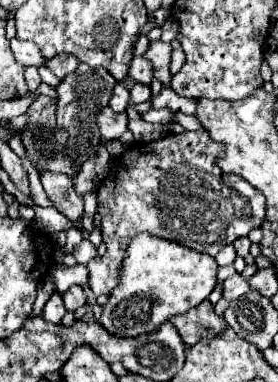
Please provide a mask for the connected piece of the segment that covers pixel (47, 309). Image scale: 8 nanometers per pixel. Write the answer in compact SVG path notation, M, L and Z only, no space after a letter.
M54 294L48 302L46 302L46 306L44 306L44 318L48 318L48 322L60 322L62 320L62 316L66 314L66 308L64 308L64 302L62 302L62 296L60 294Z

